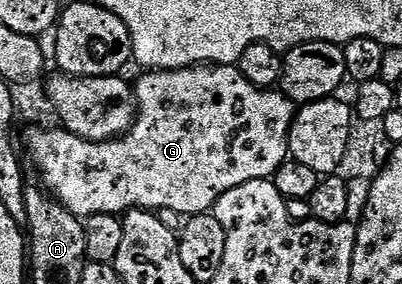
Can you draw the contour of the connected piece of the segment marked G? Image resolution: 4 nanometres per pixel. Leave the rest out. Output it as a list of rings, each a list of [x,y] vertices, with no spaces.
[[[203,64],[201,66],[185,66],[182,70],[152,70],[143,73],[143,78],[134,86],[134,96],[138,100],[138,116],[134,119],[133,126],[125,134],[111,138],[108,142],[90,142],[87,138],[81,138],[65,128],[43,129],[34,128],[26,138],[26,150],[34,161],[36,169],[42,173],[41,185],[49,190],[61,206],[68,208],[80,219],[88,219],[93,214],[117,214],[125,215],[128,210],[149,210],[151,212],[163,212],[171,210],[181,216],[193,216],[213,211],[216,200],[224,196],[232,188],[244,184],[248,180],[257,178],[273,179],[274,174],[282,163],[287,161],[290,152],[290,125],[294,123],[296,113],[295,103],[291,102],[285,94],[274,88],[263,88],[249,82],[237,65],[216,66]]]

